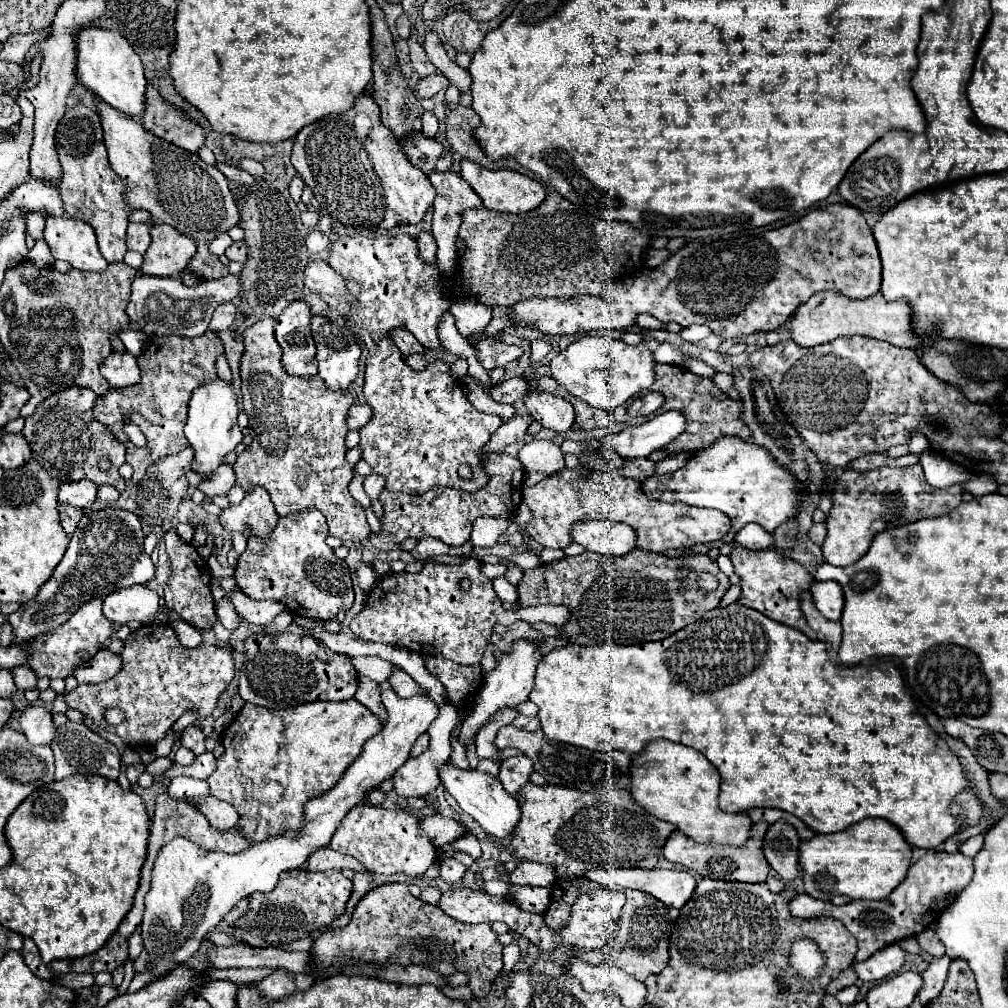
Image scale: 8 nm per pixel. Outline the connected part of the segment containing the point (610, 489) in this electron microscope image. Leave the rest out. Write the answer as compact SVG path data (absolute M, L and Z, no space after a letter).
M561 470L545 480L537 482L535 486L523 488L523 504L533 514L531 524L527 524L527 534L535 538L545 548L565 548L569 546L571 534L569 528L577 520L611 520L623 522L635 528L637 534L637 548L649 552L665 552L669 548L691 548L693 544L707 544L721 540L731 524L723 512L709 510L709 508L695 508L685 504L667 504L651 500L643 494L641 484L637 480L625 478L611 472L591 472L587 470L587 478L581 480L575 476L575 470Z

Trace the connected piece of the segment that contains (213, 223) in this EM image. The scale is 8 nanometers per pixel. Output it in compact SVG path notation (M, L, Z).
M97 98L97 108L103 124L105 146L109 152L109 164L113 172L125 182L123 194L131 210L147 210L151 224L169 224L183 236L189 236L197 244L197 252L189 262L189 270L197 272L201 280L215 280L227 276L229 270L209 252L209 242L239 224L239 210L227 178L215 168L205 164L197 154L185 152L151 132L145 132L141 122L117 112L109 104Z

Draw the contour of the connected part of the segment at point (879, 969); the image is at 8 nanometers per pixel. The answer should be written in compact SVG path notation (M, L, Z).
M891 944L889 948L881 948L881 952L875 952L869 960L855 962L853 970L857 972L859 980L875 982L887 978L889 974L899 972L903 962L905 962L905 950L901 950L897 944Z

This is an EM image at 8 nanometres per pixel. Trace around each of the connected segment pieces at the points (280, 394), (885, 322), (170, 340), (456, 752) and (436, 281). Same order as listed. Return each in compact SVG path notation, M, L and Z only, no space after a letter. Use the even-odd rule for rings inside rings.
M263 318L257 320L247 332L243 334L245 352L241 356L241 402L243 410L249 416L249 436L253 438L251 444L237 456L233 464L237 474L237 484L243 490L251 490L251 486L263 486L279 516L289 516L307 508L321 510L329 524L329 536L337 536L343 544L361 542L371 534L371 528L365 520L363 508L355 502L349 494L349 482L355 476L355 468L345 460L347 446L345 436L347 428L347 412L353 404L353 396L349 390L331 392L325 388L325 382L319 376L313 378L297 378L289 376L281 366L281 348L274 335L275 320Z
M825 290L811 296L809 302L801 304L797 314L793 316L793 340L799 346L817 346L825 342L833 342L839 336L867 336L875 340L883 340L897 348L917 348L927 338L913 332L913 314L907 300L887 302L881 292L865 298L865 300L849 300L839 292Z
M207 330L205 334L197 336L197 338L183 338L183 336L151 336L147 338L145 342L145 352L139 356L139 362L141 362L141 382L135 384L135 386L129 386L129 388L123 388L123 390L109 390L105 396L97 398L95 406L93 406L93 416L95 420L99 420L101 424L113 428L113 430L119 430L119 436L117 440L121 440L125 444L125 462L133 466L133 482L139 484L147 472L147 468L169 456L169 454L177 454L181 450L185 450L189 446L189 442L185 440L185 434L183 434L183 428L185 428L185 420L187 420L187 408L189 408L189 396L193 394L195 388L199 388L201 384L209 382L209 380L215 380L217 376L217 370L215 370L215 362L217 358L223 354L223 342L219 340L217 334L213 334L211 330ZM125 418L129 418L133 424L137 424L141 428L141 432L147 436L147 442L149 442L149 448L151 452L147 450L139 450L137 446L133 446L129 440L123 438L123 424L125 424Z
M461 722L455 726L453 734L451 734L451 746L453 746L453 752L451 752L451 762L459 768L469 768L469 762L467 762L467 756L465 756L465 746L461 746L461 742L457 740L457 732L461 728Z
M409 234L397 236L379 236L379 238L365 238L365 236L341 236L329 254L329 266L345 276L345 280L353 280L359 284L359 294L351 302L347 312L347 324L355 326L355 336L359 336L367 346L367 360L365 360L365 382L363 382L363 396L367 404L373 408L373 418L359 430L363 448L363 460L367 460L375 474L387 478L387 490L395 492L427 492L433 486L453 486L463 492L475 492L489 482L489 474L483 470L479 452L489 442L491 434L501 426L501 418L497 414L485 414L475 410L469 400L465 398L463 386L459 380L449 376L449 366L441 360L429 362L427 370L417 372L413 370L401 356L399 348L391 340L391 330L405 328L409 330L425 348L439 348L437 326L443 314L449 310L449 298L441 292L443 274L437 266L427 264L419 258L417 240ZM461 464L469 464L473 470L471 480L461 480L457 476L457 468Z

